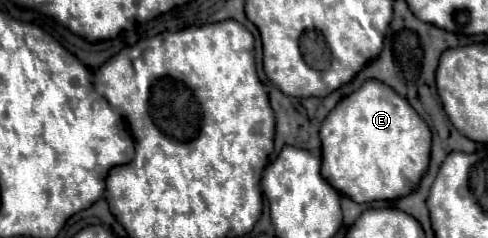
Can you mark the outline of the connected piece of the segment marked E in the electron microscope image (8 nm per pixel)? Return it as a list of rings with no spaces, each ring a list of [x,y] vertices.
[[[365,81],[363,87],[349,97],[341,99],[337,107],[325,117],[321,125],[321,143],[323,143],[323,179],[327,179],[339,193],[347,195],[355,203],[379,201],[379,199],[399,199],[409,195],[421,181],[431,151],[431,129],[415,113],[415,109],[397,95],[389,85],[381,81]]]

